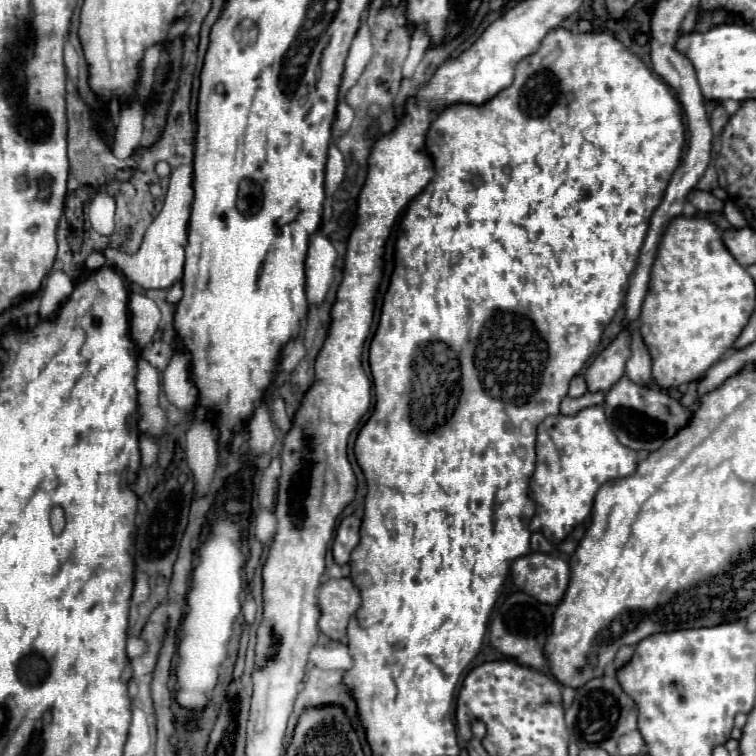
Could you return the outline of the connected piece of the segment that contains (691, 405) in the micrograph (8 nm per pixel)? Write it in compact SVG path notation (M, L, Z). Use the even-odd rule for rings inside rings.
M694 381L688 383L688 387L686 387L680 403L682 403L682 407L688 409L688 411L690 411L690 409L696 409L696 405L698 405L698 395L696 395L696 383L694 383Z

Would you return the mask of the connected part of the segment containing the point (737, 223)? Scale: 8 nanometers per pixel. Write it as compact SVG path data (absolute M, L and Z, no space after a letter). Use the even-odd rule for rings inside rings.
M728 200L724 204L723 215L730 222L734 228L742 228L748 226L748 223L742 215L742 212L732 203L731 200Z

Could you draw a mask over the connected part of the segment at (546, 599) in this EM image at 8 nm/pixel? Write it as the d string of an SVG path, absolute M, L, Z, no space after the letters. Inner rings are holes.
M530 553L512 563L514 585L536 601L558 605L570 579L570 567L562 557Z

